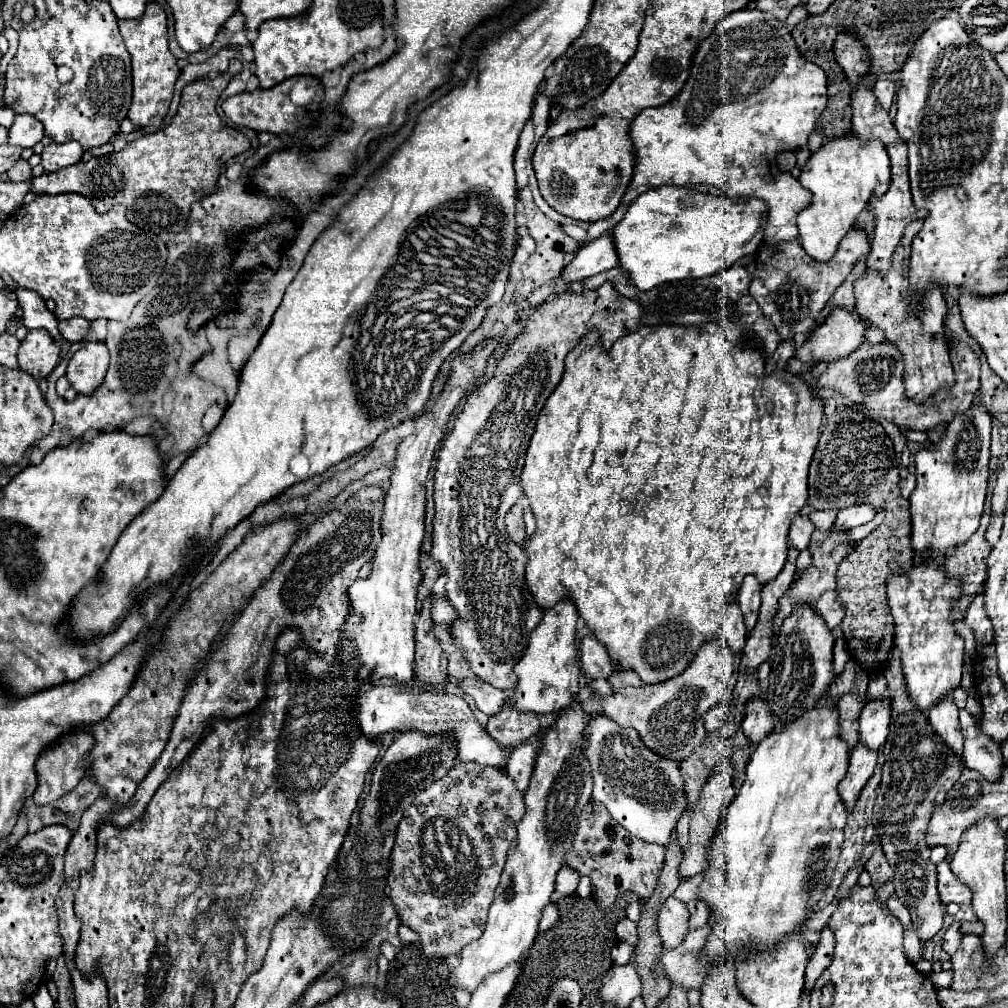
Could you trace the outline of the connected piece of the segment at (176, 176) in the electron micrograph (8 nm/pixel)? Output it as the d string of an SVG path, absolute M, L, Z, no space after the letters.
M234 59L228 71L220 73L216 79L198 79L186 85L178 113L170 125L156 133L138 137L118 153L94 157L88 163L76 163L56 173L42 173L32 179L30 193L56 195L72 191L92 199L100 213L106 213L116 203L124 205L128 209L128 221L136 223L144 231L152 231L156 235L184 231L192 203L216 193L222 165L250 149L250 141L236 129L228 127L216 113L220 93L240 71L242 63Z

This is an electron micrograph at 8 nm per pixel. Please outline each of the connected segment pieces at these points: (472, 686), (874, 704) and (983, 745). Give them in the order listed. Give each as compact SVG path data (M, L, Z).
M464 677L462 683L458 683L458 687L466 695L470 695L476 701L476 707L486 715L496 715L502 709L504 699L506 699L504 691L490 687L490 683L484 683L474 677Z
M888 695L886 701L870 701L862 707L862 713L858 717L858 733L860 741L870 747L872 751L878 751L880 745L888 737L888 725L890 725L890 703Z
M960 711L960 725L964 733L964 765L988 781L996 781L1004 767L1000 745L982 735L978 721L966 711Z

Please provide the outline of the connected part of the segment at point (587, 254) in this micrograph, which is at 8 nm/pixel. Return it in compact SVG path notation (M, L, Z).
M606 231L600 239L594 239L586 247L580 247L576 251L572 263L568 263L562 269L562 273L554 279L554 285L558 285L558 281L562 279L566 283L566 291L570 291L572 283L584 281L588 277L594 277L602 271L608 271L608 269L616 267L618 257L614 253L614 243L612 243L608 233L610 231Z

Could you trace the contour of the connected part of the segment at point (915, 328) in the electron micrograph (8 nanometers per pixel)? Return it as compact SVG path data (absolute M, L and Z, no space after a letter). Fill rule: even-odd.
M908 227L900 247L896 247L892 255L892 265L888 275L878 275L876 271L866 271L860 279L854 283L856 293L856 311L862 317L862 321L870 327L876 327L884 331L884 341L892 343L902 355L904 355L904 385L906 395L916 401L924 403L934 395L938 389L950 389L954 383L954 371L948 357L948 343L944 341L944 317L948 313L948 307L944 303L944 295L936 289L932 291L926 301L922 303L922 311L912 313L908 301L908 265L910 265L910 245L914 235L920 231L920 227Z

